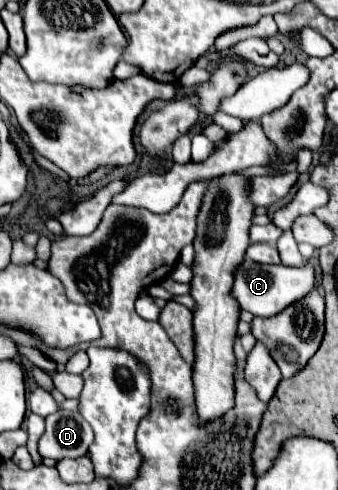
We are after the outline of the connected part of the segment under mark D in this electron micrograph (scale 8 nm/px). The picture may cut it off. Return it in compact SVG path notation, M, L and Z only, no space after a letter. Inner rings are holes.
M60 408L58 412L46 416L46 432L38 442L42 458L78 458L88 454L88 446L94 440L94 432L86 420Z

